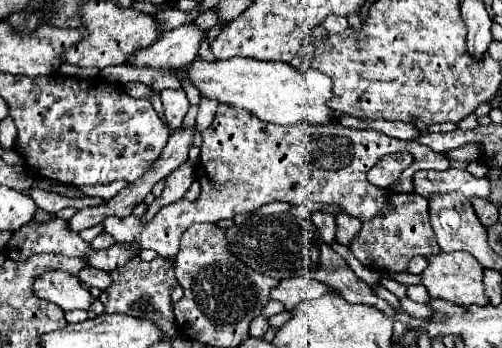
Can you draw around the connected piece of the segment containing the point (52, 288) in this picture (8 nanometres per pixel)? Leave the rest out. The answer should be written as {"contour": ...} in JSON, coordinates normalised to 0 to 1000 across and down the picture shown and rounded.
{"contour":[[[100,779],[72,802],[68,842],[92,865],[120,876],[127,894],[171,888],[191,865],[175,830],[167,830],[155,796],[131,790],[127,779]]]}

